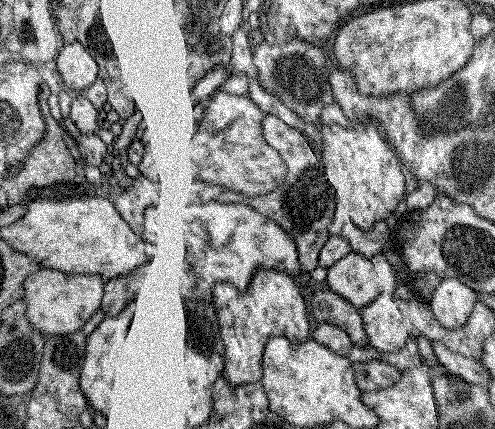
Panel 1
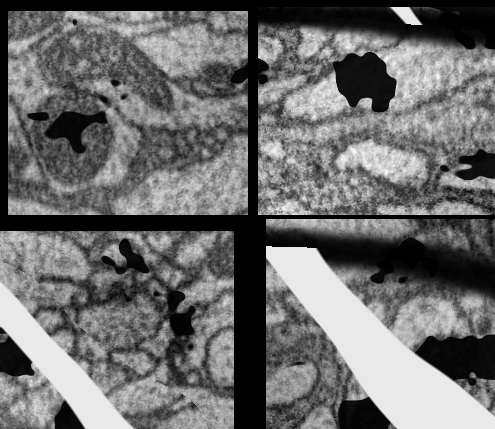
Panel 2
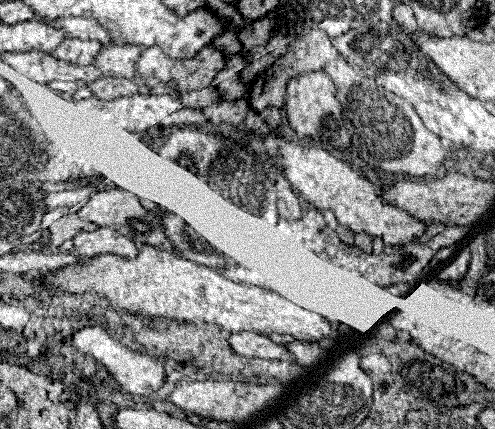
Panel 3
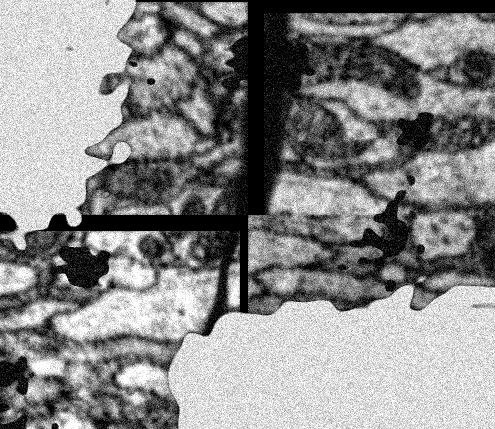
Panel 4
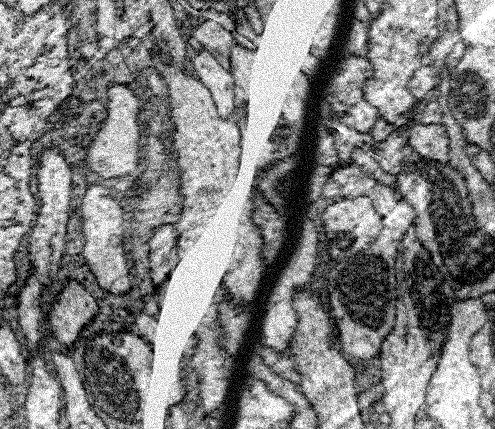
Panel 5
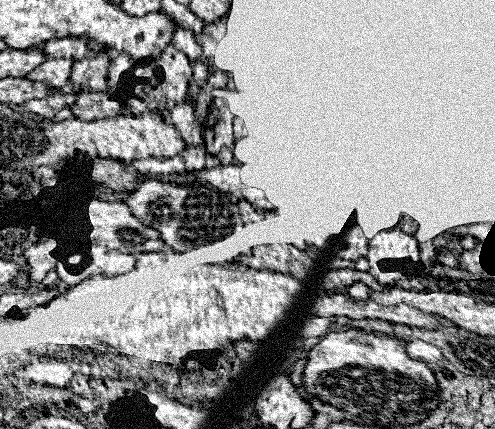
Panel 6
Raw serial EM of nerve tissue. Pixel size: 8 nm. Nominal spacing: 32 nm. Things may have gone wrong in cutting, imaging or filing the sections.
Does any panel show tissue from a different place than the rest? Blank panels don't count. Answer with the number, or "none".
1

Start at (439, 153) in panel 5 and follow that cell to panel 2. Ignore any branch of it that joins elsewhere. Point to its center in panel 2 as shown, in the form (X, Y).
(195, 247)

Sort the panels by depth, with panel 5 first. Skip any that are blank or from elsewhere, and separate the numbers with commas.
5, 3, 6, 4, 2

